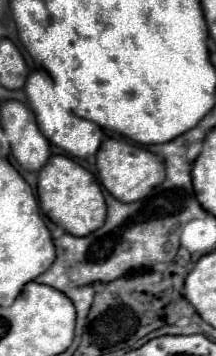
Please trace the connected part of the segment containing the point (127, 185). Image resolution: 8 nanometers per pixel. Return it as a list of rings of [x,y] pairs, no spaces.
[[[105,139],[97,151],[96,173],[99,182],[115,199],[133,203],[147,197],[165,179],[165,165],[151,151],[121,139]]]

